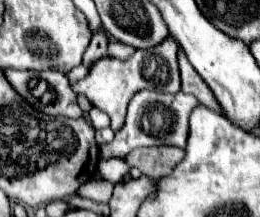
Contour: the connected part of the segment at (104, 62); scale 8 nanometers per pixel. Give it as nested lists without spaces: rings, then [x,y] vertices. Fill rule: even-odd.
[[[167,38],[155,50],[137,50],[127,62],[121,62],[115,58],[99,58],[89,68],[89,74],[83,80],[73,82],[71,88],[75,90],[75,94],[83,94],[95,108],[107,112],[111,118],[111,130],[117,132],[123,126],[127,104],[135,92],[143,88],[151,88],[151,90],[175,94],[181,90],[177,48],[179,48],[177,42],[173,38]]]

